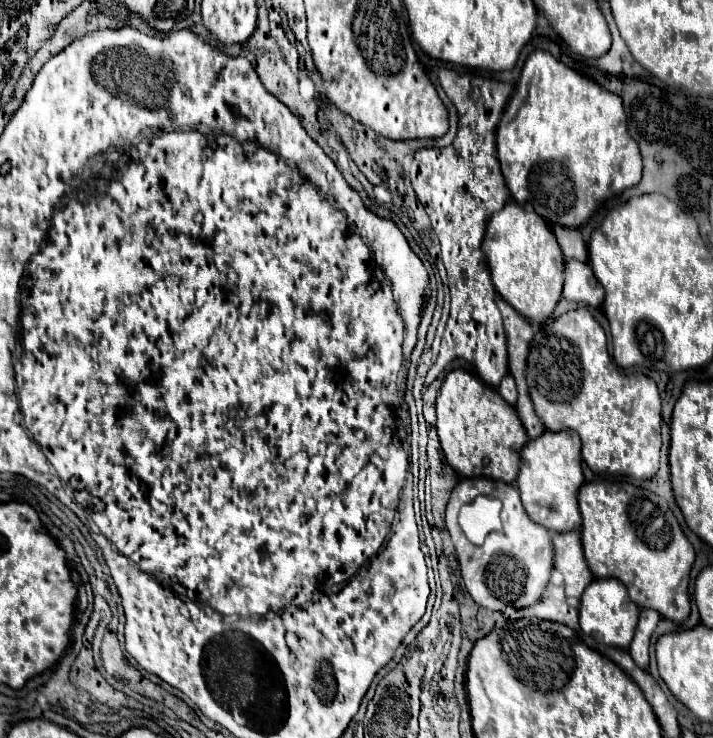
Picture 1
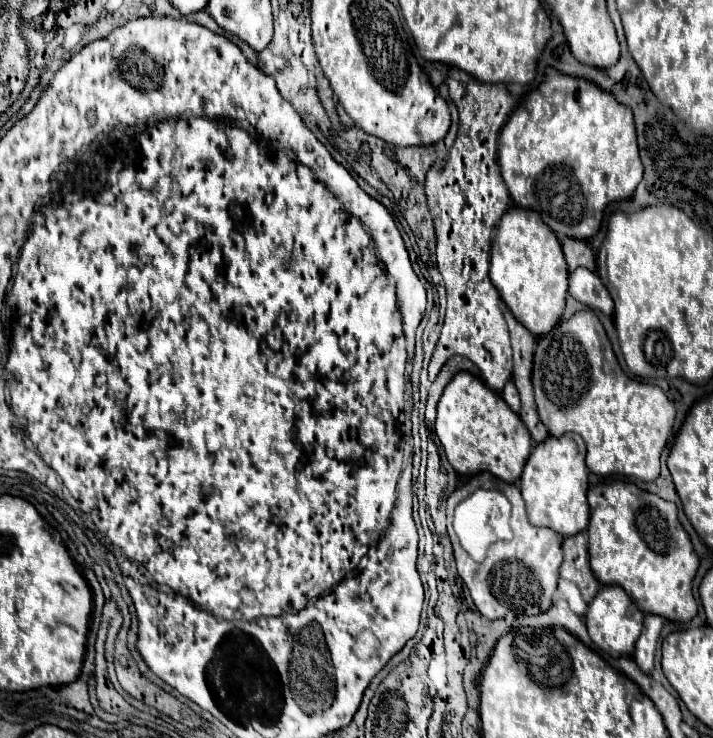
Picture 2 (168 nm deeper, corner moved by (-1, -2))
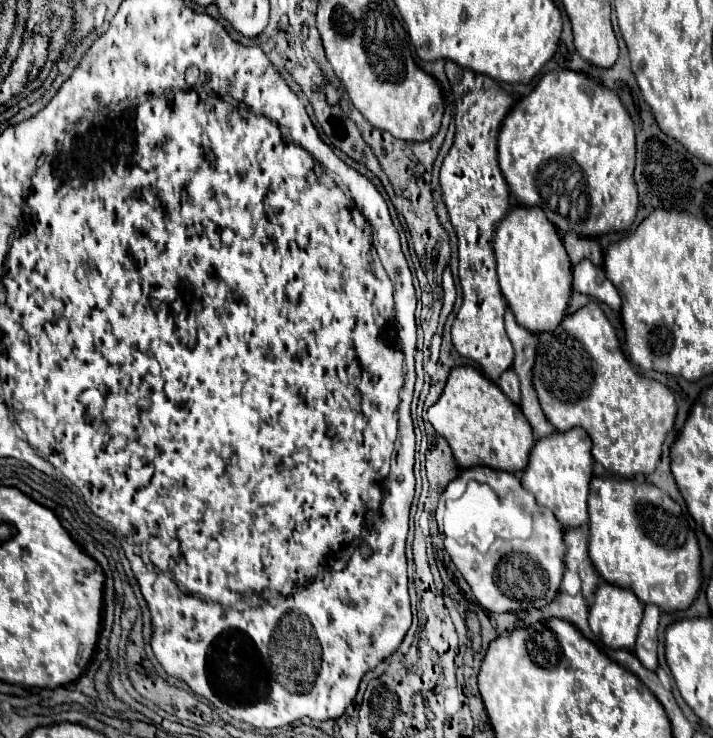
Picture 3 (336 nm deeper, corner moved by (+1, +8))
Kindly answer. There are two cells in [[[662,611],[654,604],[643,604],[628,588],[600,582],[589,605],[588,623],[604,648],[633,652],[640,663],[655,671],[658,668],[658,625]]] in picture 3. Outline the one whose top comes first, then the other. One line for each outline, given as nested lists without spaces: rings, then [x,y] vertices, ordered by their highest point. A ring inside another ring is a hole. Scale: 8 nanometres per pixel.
[[[600,582],[595,590],[593,603],[589,605],[588,623],[593,634],[600,639],[604,648],[623,649],[633,652],[639,636],[639,626],[644,615],[645,604],[638,600],[628,588]]]
[[[654,604],[645,605],[642,622],[639,626],[639,636],[636,641],[635,656],[640,663],[655,671],[658,668],[658,625],[662,620],[662,611]]]

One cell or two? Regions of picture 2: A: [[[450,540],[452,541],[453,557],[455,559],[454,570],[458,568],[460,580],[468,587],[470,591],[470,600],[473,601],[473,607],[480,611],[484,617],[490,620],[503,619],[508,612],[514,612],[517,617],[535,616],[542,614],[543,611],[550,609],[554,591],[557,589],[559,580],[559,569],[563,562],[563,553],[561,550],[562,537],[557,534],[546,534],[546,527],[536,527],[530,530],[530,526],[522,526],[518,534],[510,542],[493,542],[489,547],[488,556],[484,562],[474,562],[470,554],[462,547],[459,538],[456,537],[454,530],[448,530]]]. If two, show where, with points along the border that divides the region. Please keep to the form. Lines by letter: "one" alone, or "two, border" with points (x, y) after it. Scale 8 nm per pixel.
A: one

